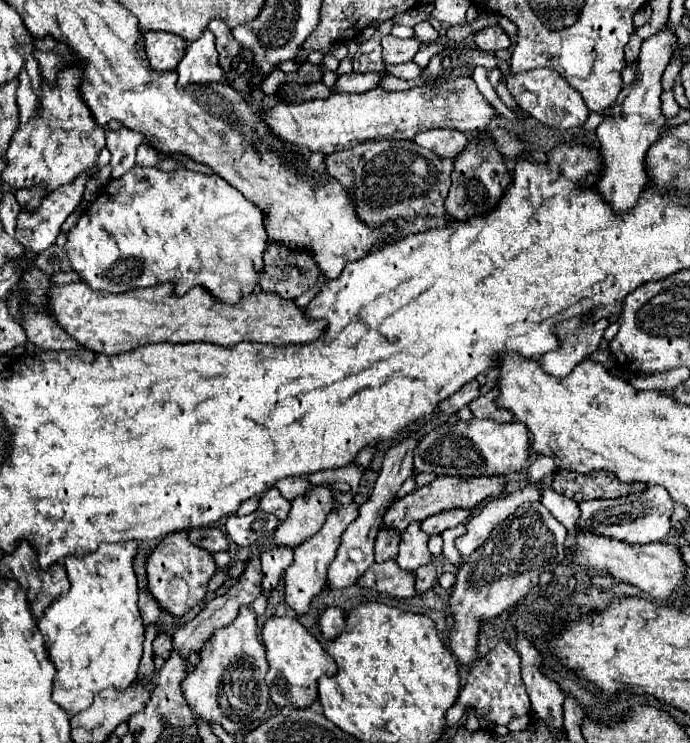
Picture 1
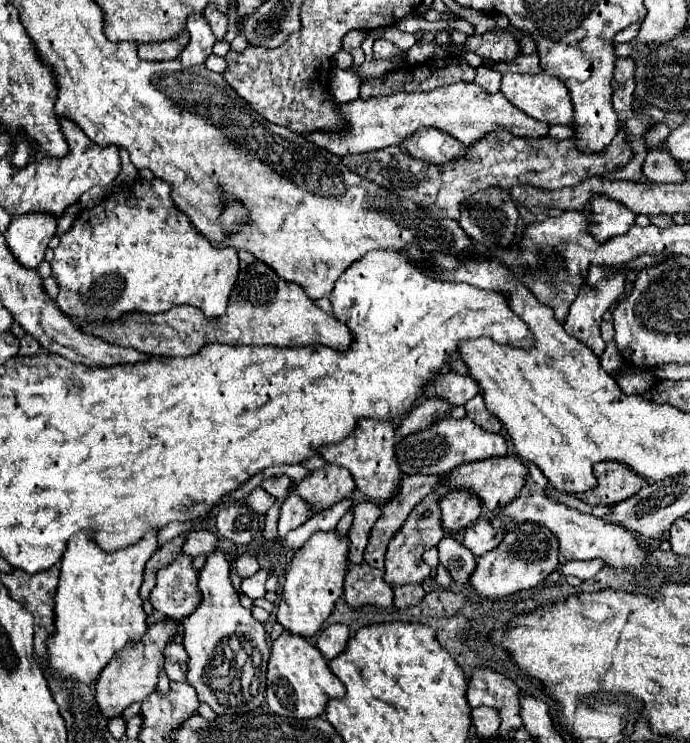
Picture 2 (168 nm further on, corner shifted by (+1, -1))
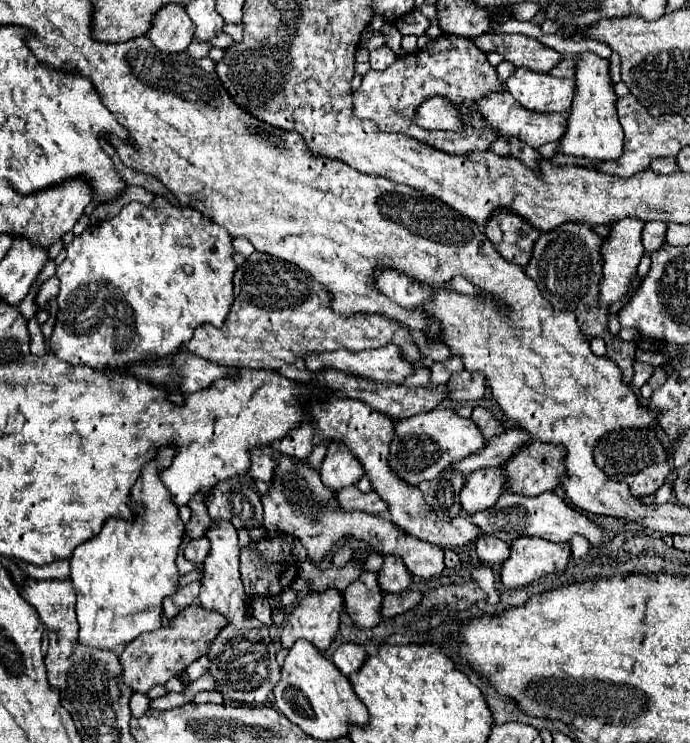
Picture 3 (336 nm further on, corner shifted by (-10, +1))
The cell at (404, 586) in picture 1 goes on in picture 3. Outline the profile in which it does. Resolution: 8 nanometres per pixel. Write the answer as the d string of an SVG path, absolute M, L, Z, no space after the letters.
M375 573L359 575L357 581L343 591L345 613L359 629L375 627L381 621L379 617L381 601L383 595L379 595L379 587L375 587Z

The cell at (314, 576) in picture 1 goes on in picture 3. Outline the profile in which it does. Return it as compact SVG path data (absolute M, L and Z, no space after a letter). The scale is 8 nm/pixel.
M329 589L325 593L309 593L301 599L301 603L293 609L293 613L287 617L283 629L281 629L281 645L283 649L291 649L291 645L297 639L307 639L317 651L325 651L329 649L329 645L333 643L337 629L339 629L339 613L343 609L343 597L339 591Z

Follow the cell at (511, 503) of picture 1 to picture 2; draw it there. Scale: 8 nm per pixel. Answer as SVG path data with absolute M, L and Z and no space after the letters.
M480 517L464 531L462 543L474 553L474 557L480 557L488 553L488 549L494 549L500 541L502 541L502 533L492 527L490 519Z

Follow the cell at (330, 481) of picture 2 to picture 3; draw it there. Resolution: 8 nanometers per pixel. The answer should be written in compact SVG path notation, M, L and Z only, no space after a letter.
M333 441L327 447L327 455L319 471L323 483L331 489L343 489L355 485L363 477L363 465L341 441Z

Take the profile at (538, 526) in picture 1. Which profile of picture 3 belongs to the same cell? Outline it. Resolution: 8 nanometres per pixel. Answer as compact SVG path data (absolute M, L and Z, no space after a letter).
M519 537L511 543L511 557L501 567L507 589L519 589L543 575L563 571L571 557L569 543L551 543L539 537Z

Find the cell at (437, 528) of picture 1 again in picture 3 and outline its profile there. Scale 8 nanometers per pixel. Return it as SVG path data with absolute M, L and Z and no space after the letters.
M487 467L471 473L465 479L463 491L461 491L461 505L467 515L473 515L475 511L483 511L497 503L501 493L505 491L507 475L501 467Z

